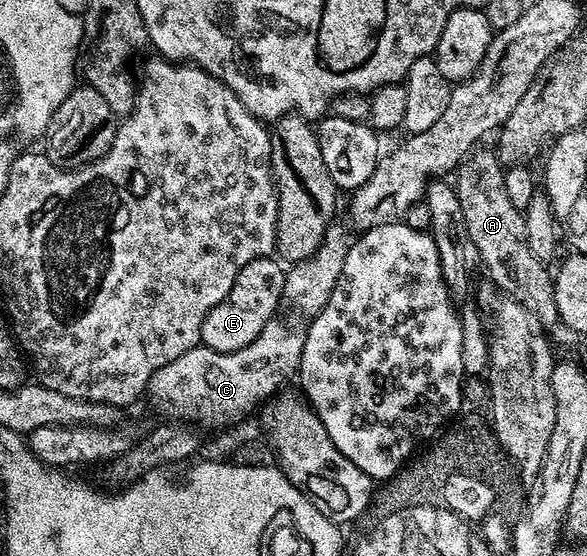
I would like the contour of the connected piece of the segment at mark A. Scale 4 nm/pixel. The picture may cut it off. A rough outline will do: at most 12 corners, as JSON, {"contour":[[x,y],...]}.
{"contour":[[486,160],[463,202],[464,233],[487,276],[546,331],[554,278]]}

